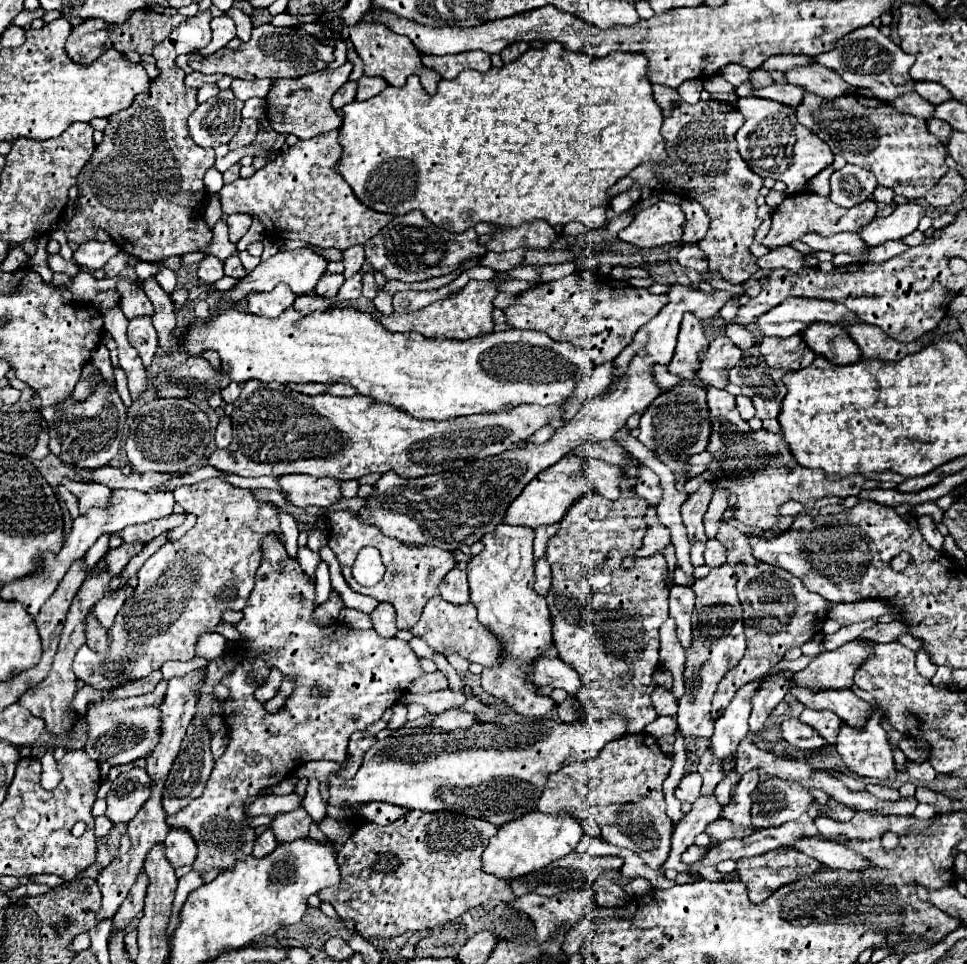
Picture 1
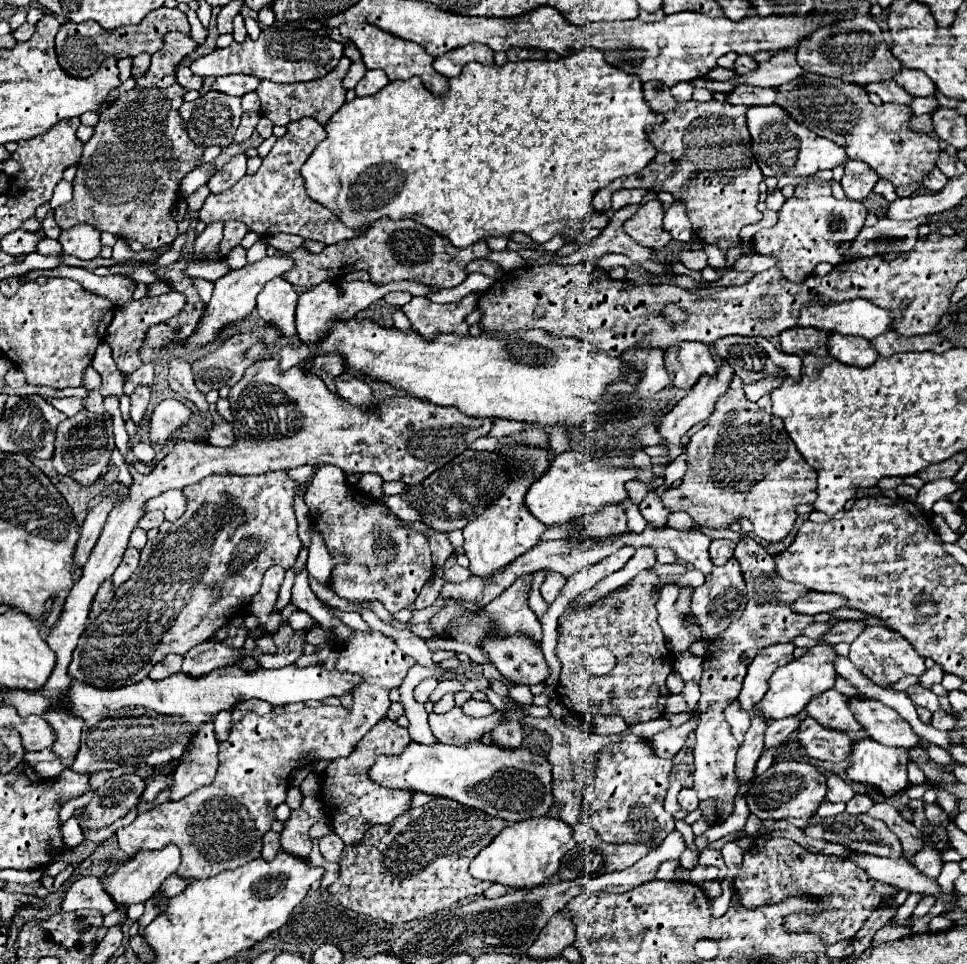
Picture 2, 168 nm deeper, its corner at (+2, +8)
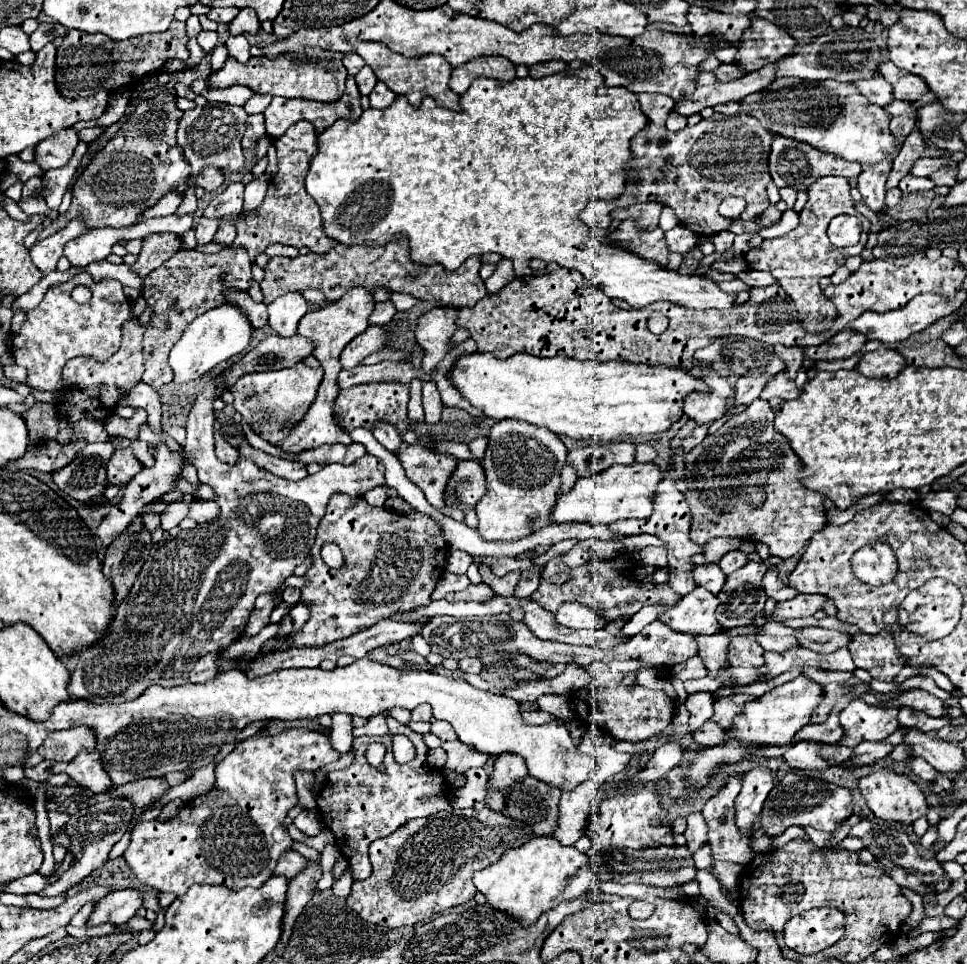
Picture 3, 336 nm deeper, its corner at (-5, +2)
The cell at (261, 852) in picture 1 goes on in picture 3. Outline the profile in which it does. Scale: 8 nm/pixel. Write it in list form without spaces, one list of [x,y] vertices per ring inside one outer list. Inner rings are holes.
[[[291,850],[291,852],[283,854],[283,858],[279,858],[277,868],[275,868],[275,874],[277,874],[277,876],[285,876],[285,878],[291,882],[291,880],[293,880],[297,874],[301,874],[305,868],[307,868],[307,860],[305,860],[299,852]]]

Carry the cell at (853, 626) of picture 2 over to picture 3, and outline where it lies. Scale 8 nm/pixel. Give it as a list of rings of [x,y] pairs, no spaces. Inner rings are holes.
[[[799,628],[795,632],[795,640],[799,642],[799,646],[819,654],[829,654],[839,646],[847,646],[847,634],[839,630],[823,630],[823,628]]]

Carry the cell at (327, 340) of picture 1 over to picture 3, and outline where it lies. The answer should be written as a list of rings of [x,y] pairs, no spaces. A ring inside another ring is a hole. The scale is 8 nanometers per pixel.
[[[519,352],[507,360],[497,360],[493,354],[469,354],[467,358],[459,358],[455,368],[449,372],[451,382],[457,386],[457,390],[475,406],[479,408],[483,414],[487,414],[493,420],[503,420],[503,418],[517,418],[517,420],[525,420],[531,422],[535,426],[543,426],[549,428],[551,432],[559,434],[559,436],[571,436],[571,438],[595,438],[595,440],[621,440],[625,436],[641,436],[641,434],[659,434],[669,430],[681,416],[683,416],[683,400],[685,396],[689,396],[691,392],[709,392],[709,386],[701,380],[691,376],[689,372],[681,370],[681,368],[669,368],[669,366],[643,366],[643,364],[631,364],[631,362],[581,362],[581,360],[573,360],[573,358],[563,358],[563,356],[555,356],[555,358],[539,358],[539,356],[531,356],[527,352]]]

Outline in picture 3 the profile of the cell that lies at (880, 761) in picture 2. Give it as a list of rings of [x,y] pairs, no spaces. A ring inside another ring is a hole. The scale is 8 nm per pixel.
[[[881,770],[881,772],[873,772],[865,778],[859,780],[859,790],[867,800],[869,810],[875,814],[875,818],[885,820],[885,822],[899,822],[903,826],[913,824],[917,818],[927,816],[927,802],[925,796],[919,788],[919,784],[911,782],[907,776],[891,772],[891,770]]]

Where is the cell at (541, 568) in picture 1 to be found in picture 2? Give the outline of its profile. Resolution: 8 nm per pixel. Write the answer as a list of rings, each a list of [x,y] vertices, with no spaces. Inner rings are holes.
[[[546,572],[546,578],[544,578],[544,584],[540,588],[542,592],[542,598],[546,602],[554,602],[556,596],[560,594],[560,588],[566,584],[566,578],[558,572]]]

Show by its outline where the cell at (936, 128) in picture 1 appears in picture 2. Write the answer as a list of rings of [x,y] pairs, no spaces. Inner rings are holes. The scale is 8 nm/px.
[[[924,114],[924,116],[914,116],[914,118],[912,118],[912,128],[916,128],[918,132],[926,132],[926,134],[932,134],[932,132],[934,132],[934,124],[932,124],[932,114]]]

